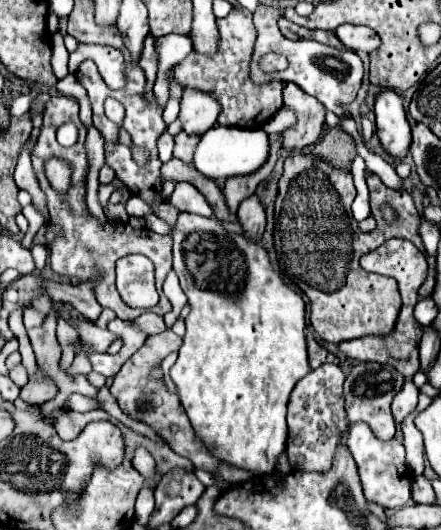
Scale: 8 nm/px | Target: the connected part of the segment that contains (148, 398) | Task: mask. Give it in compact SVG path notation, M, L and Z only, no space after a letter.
M166 330L166 332L156 334L156 336L148 336L144 346L136 354L132 354L132 358L124 364L124 368L114 376L114 382L110 386L110 394L118 400L124 414L128 414L134 420L148 424L164 442L168 442L168 446L174 452L188 458L194 464L194 468L214 472L218 466L218 460L214 456L208 456L208 452L204 452L204 448L198 442L194 442L194 432L188 424L188 416L186 416L178 396L168 392L164 380L152 378L152 370L156 366L160 366L160 362L170 352L176 352L180 346L182 346L182 338L176 336L172 330Z

